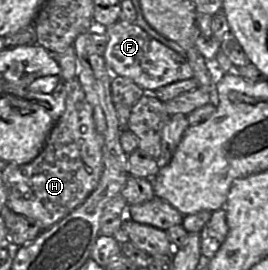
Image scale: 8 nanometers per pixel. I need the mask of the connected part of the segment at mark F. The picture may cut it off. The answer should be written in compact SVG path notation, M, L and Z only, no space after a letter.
M118 20L103 31L108 37L104 59L110 72L131 79L146 93L154 93L160 87L194 77L186 58L150 37L136 23Z

